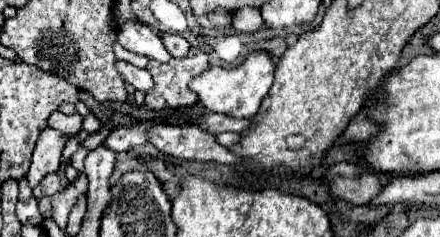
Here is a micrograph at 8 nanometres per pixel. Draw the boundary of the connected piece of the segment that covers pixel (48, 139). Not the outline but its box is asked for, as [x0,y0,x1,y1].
[26,128,68,188]

